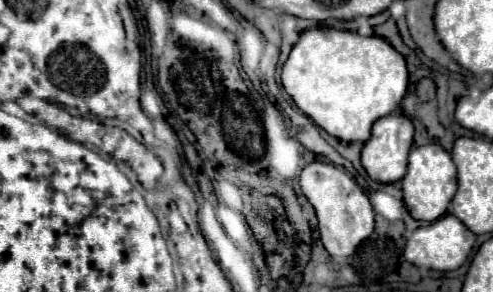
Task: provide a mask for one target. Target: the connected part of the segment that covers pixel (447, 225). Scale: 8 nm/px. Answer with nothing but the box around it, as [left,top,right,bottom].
[403,213,475,271]

